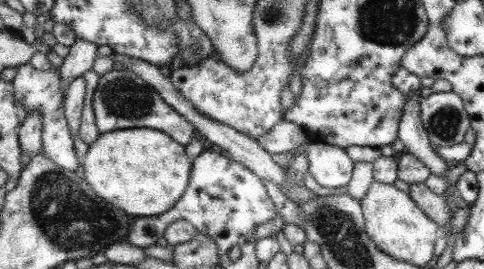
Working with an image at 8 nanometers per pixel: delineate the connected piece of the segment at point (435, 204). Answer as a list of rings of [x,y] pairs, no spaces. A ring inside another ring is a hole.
[[[424,182],[409,183],[407,188],[407,194],[411,196],[413,203],[437,226],[443,228],[450,221],[451,215],[447,211],[444,198],[433,193],[427,189]]]

